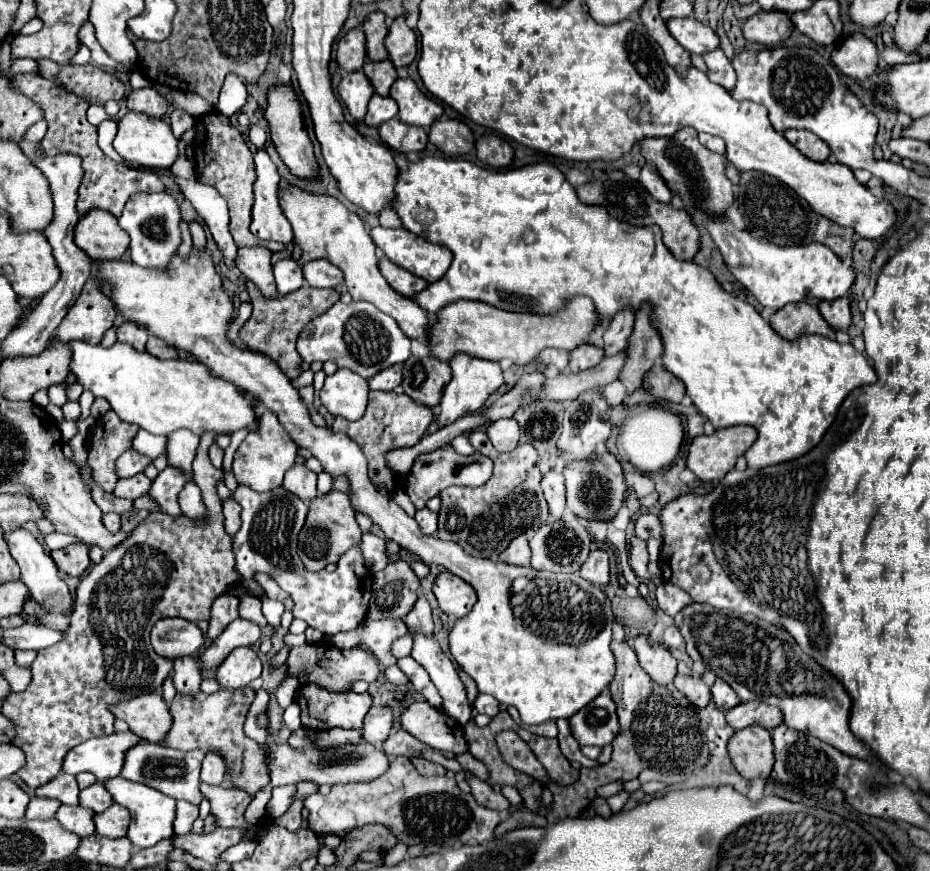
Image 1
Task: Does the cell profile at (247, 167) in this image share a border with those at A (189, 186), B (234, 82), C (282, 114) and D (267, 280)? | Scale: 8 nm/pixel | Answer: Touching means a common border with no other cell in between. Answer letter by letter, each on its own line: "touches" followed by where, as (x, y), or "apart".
A: touches (227, 208)
B: touches (221, 113)
C: apart
D: touches (246, 246)

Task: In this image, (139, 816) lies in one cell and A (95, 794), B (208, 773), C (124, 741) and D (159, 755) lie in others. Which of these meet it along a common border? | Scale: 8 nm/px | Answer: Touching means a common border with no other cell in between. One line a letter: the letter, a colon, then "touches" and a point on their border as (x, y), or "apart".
A: touches (108, 792)
B: apart
C: touches (111, 778)
D: touches (149, 787)

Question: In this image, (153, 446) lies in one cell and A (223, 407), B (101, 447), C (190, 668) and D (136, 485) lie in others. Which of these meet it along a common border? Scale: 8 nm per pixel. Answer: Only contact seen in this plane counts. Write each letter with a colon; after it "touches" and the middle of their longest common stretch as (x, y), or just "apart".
A: touches (152, 433)
B: touches (134, 437)
C: apart
D: apart

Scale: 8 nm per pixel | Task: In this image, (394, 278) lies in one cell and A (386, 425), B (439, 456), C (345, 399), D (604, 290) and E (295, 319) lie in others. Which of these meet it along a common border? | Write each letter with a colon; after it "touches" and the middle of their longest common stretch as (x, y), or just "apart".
A: apart
B: apart
C: apart
D: touches (420, 291)
E: apart

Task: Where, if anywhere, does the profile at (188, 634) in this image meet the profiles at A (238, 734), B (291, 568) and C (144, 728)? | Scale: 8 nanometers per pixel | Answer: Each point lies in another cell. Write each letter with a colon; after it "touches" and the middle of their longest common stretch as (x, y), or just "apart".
A: apart
B: apart
C: apart

